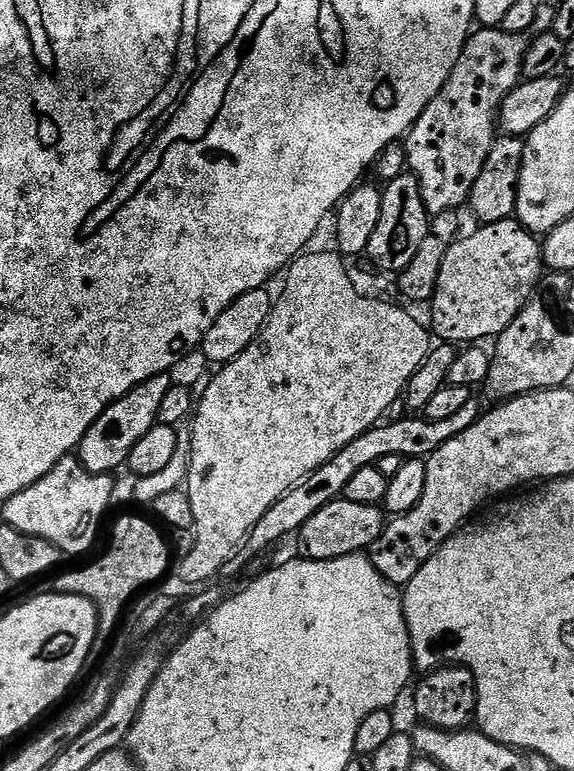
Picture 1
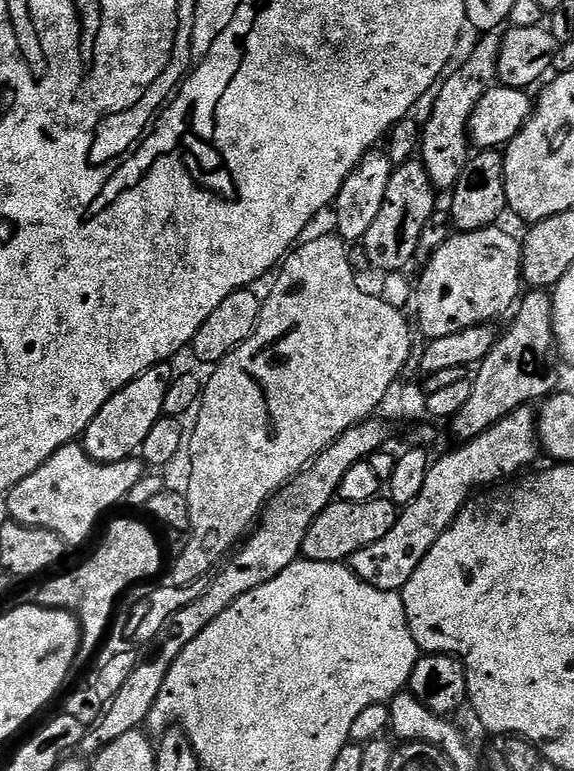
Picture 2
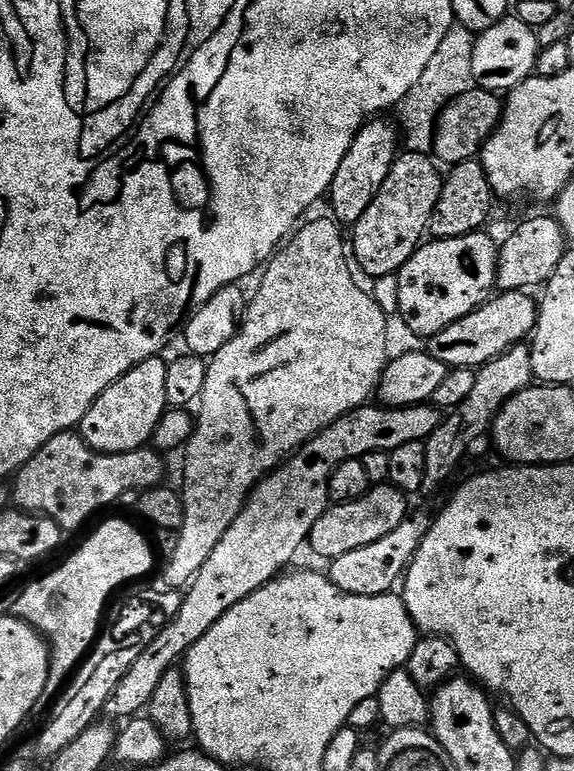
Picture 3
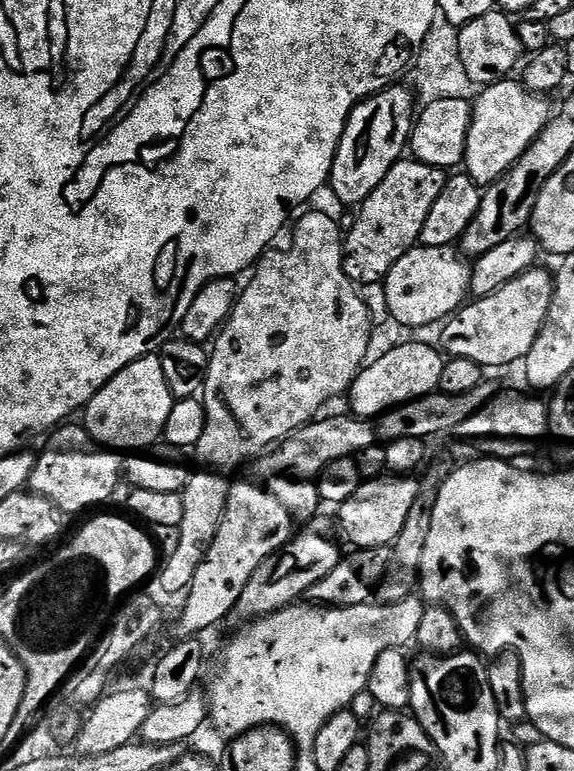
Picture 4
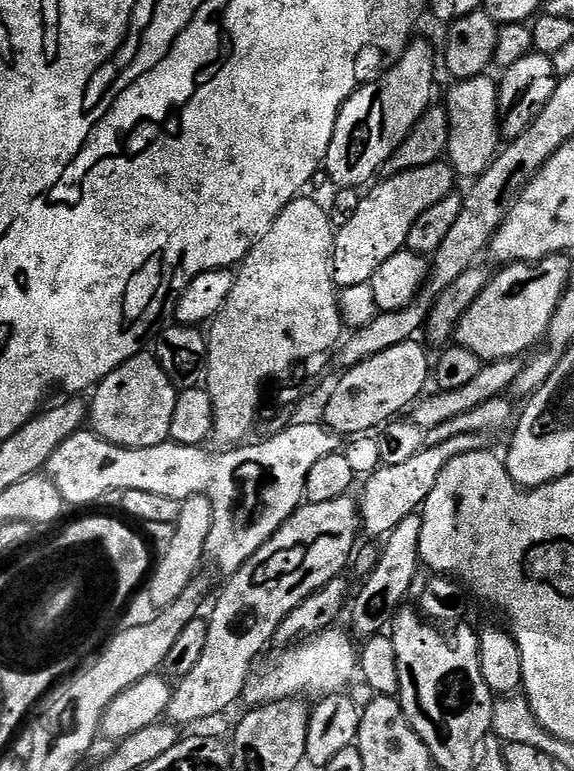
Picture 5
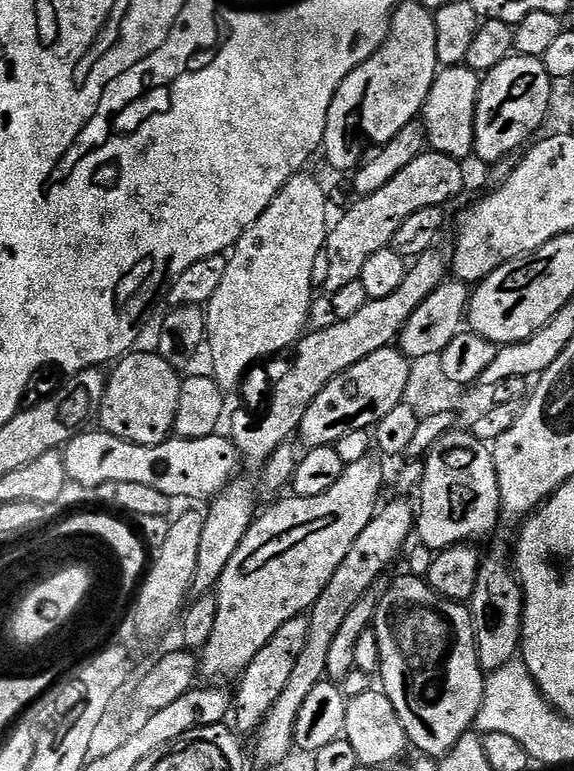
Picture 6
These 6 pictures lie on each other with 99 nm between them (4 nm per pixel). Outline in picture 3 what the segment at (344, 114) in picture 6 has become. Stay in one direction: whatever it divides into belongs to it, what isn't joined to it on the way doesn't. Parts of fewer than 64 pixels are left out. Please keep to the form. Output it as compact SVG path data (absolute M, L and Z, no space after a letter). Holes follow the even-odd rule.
M373 118L362 126L362 130L358 130L358 134L346 154L346 158L342 158L342 166L338 166L338 174L334 174L334 182L330 189L333 212L331 212L331 215L341 225L355 226L358 218L362 218L362 214L366 214L366 209L370 207L370 202L374 202L374 194L378 194L382 182L386 182L386 174L390 174L390 166L396 161L398 155L398 128L393 121L392 125L390 121L384 119L388 118Z

